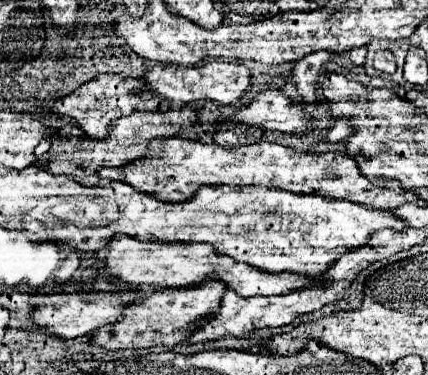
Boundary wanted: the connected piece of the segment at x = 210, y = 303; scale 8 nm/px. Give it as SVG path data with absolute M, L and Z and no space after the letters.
M209 278L199 282L197 286L187 288L165 288L149 294L139 304L127 304L123 308L123 318L113 322L111 326L103 326L103 330L93 332L93 342L107 350L119 348L149 348L149 346L175 346L187 340L187 330L199 322L199 318L207 318L207 314L215 314L219 310L221 298L227 290L225 282L217 278Z

